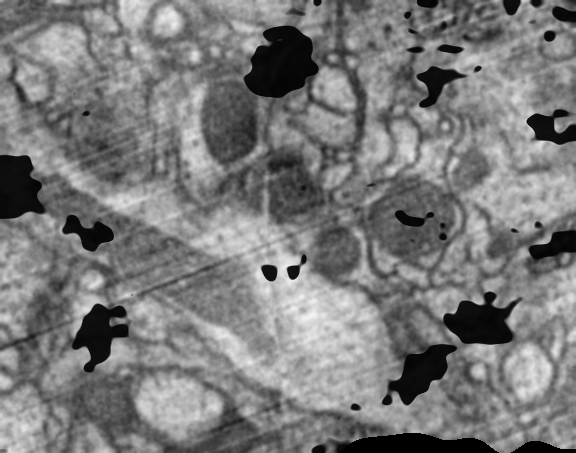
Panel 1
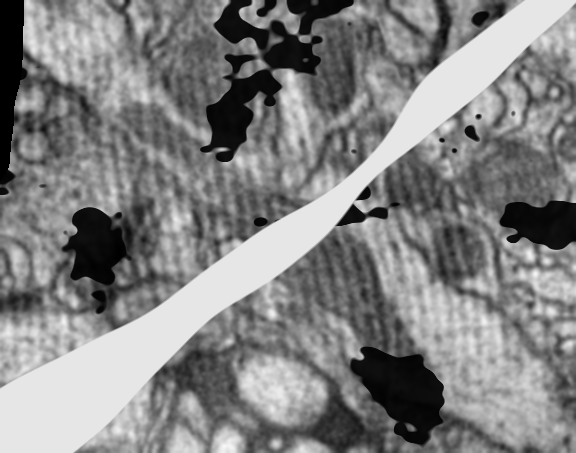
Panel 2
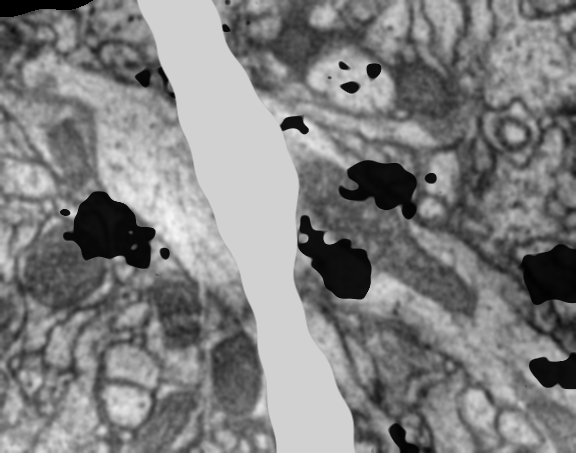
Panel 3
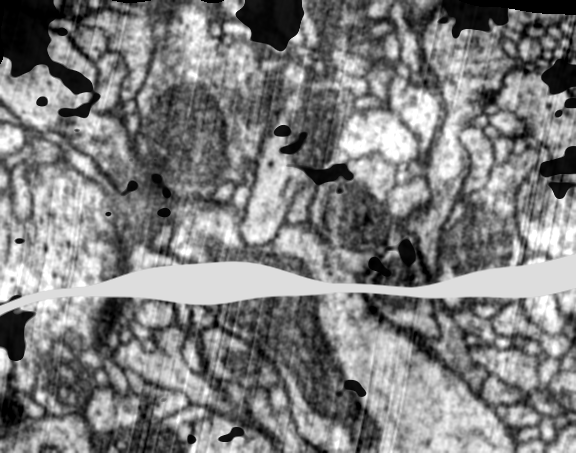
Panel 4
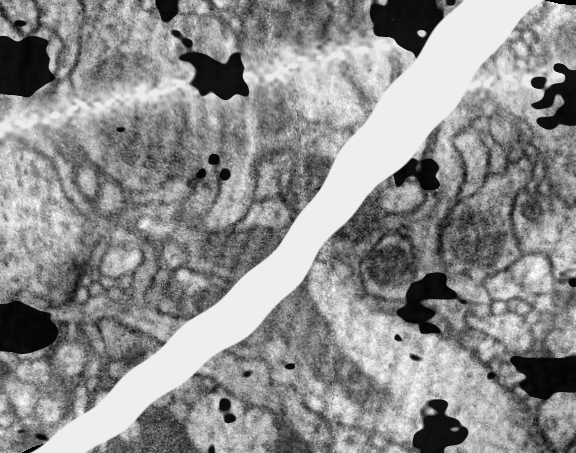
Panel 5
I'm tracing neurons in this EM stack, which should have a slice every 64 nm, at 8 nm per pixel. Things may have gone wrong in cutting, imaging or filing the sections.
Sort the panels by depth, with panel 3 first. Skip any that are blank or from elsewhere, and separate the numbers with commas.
3, 1, 2, 4, 5

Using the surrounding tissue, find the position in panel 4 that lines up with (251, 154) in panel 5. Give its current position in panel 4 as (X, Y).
(282, 181)

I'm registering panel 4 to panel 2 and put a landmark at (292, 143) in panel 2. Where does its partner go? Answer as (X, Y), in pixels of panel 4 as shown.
(263, 200)

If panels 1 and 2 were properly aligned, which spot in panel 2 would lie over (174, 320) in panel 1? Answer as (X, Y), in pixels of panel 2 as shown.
(289, 301)

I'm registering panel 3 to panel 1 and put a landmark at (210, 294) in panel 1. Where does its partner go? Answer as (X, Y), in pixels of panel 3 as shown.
(324, 184)

